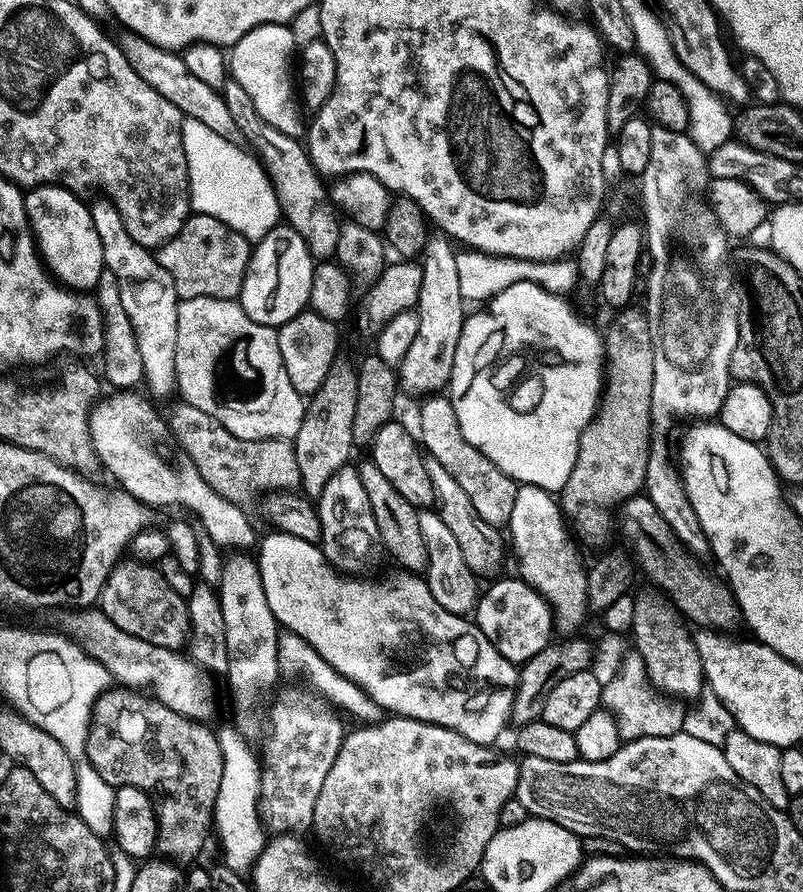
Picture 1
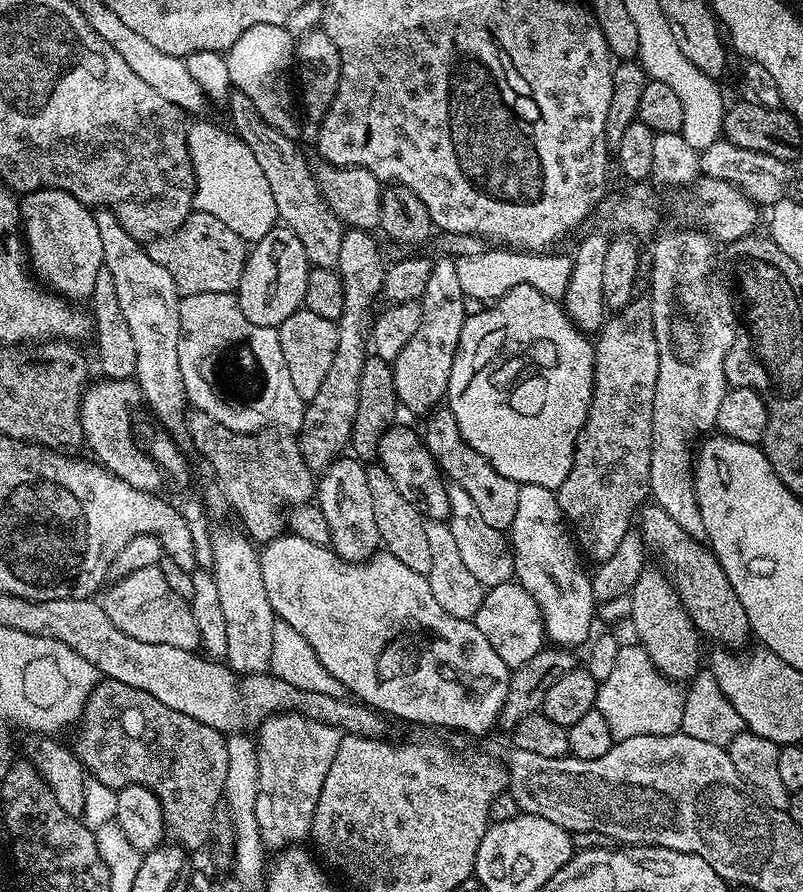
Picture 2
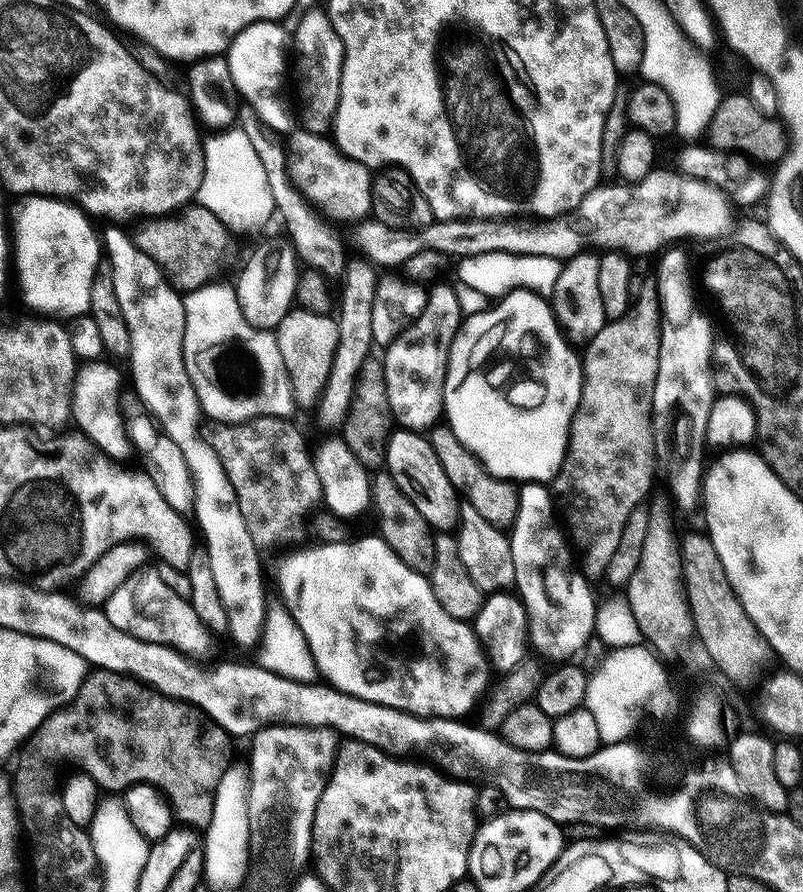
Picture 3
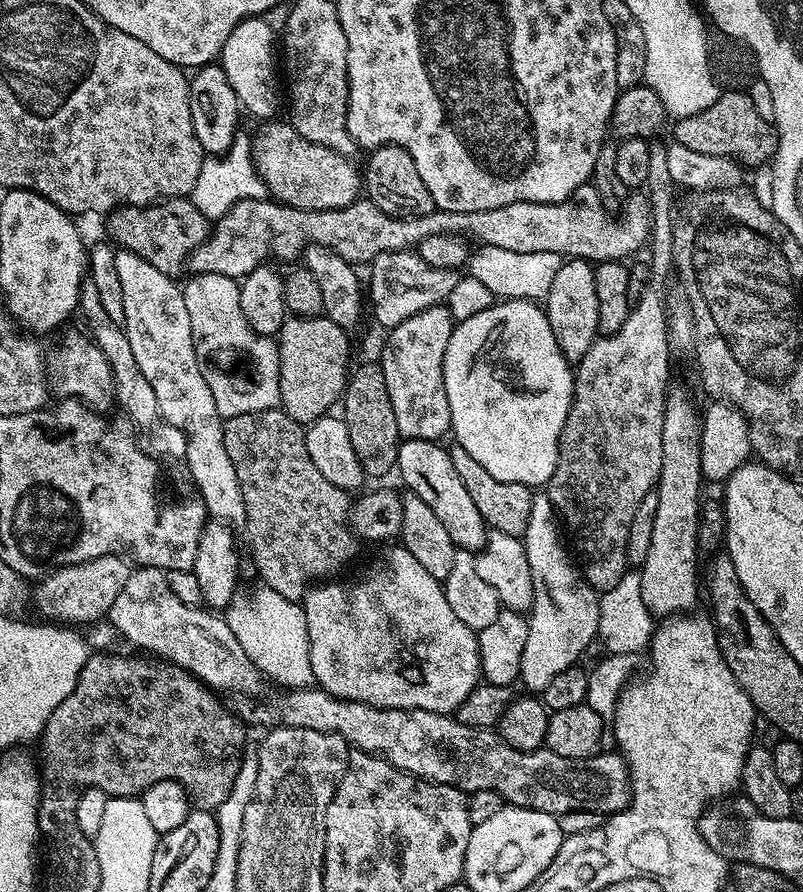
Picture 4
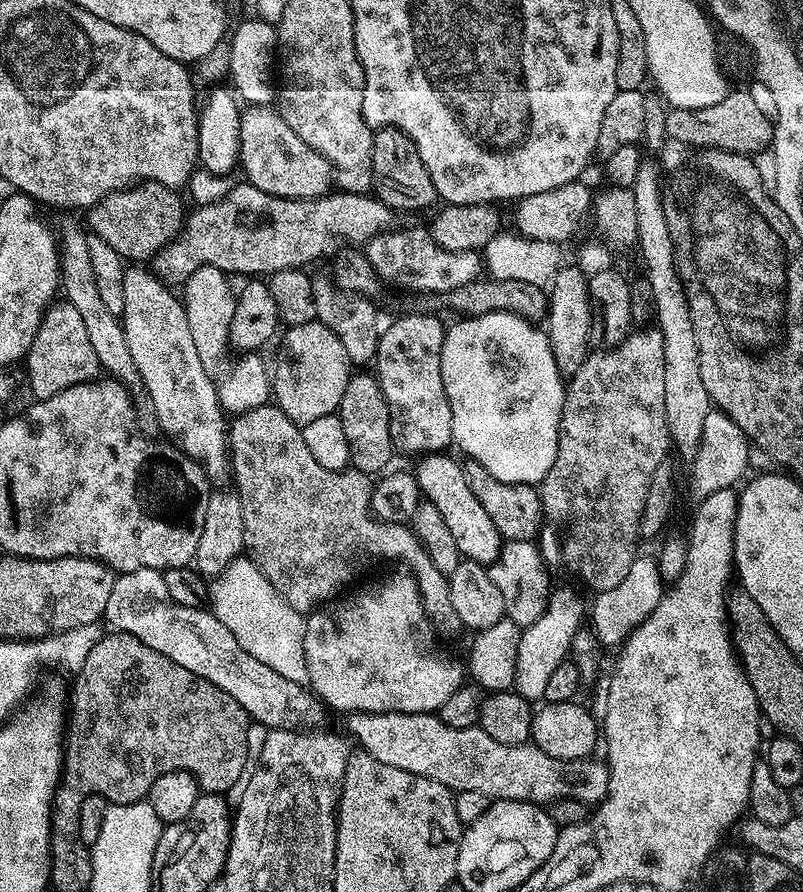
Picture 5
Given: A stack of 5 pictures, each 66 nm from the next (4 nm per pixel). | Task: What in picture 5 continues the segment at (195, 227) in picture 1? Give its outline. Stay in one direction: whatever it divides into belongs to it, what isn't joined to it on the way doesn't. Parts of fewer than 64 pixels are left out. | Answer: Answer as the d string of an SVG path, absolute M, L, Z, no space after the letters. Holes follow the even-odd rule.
M140 182L127 190L111 192L87 209L92 236L102 238L125 262L148 262L180 235L186 223L184 204L177 193L162 184Z

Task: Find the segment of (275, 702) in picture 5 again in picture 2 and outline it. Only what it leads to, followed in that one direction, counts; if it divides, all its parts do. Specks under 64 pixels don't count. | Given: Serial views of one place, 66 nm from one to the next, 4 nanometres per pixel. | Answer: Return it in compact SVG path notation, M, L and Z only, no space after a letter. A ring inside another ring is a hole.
M158 566L134 570L115 582L117 584L102 599L102 607L110 622L114 622L122 634L130 634L130 638L138 638L138 642L165 644L184 652L200 648L200 635L194 622L191 603L170 590L170 585L166 578L162 578L162 570Z

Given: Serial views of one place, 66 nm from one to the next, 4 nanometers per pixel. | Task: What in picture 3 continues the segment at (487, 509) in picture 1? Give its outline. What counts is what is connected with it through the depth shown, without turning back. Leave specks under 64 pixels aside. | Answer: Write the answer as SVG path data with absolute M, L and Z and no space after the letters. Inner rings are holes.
M441 422L427 433L430 446L434 446L434 454L438 454L438 462L442 462L442 470L446 470L446 478L455 486L467 507L478 510L490 526L501 530L511 529L518 518L518 488L511 480L503 480L490 474L484 468L484 463L474 455L454 434L447 423Z

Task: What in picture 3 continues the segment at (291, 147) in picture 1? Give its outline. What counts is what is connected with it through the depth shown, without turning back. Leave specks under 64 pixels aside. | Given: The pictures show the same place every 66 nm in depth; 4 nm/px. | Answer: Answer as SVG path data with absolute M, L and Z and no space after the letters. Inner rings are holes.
M247 106L239 109L238 126L250 138L250 143L254 145L254 150L258 150L258 158L262 158L262 166L266 166L266 182L270 182L270 194L276 203L275 215L280 216L284 223L287 239L297 254L301 265L313 268L322 273L327 278L340 278L344 275L344 270L348 266L349 253L344 253L344 244L340 241L340 236L335 232L333 225L325 217L321 216L311 204L305 200L304 196L292 185L288 179L288 160L285 147L280 144L275 135L270 134L269 129L261 124L259 118L254 114L254 110Z

